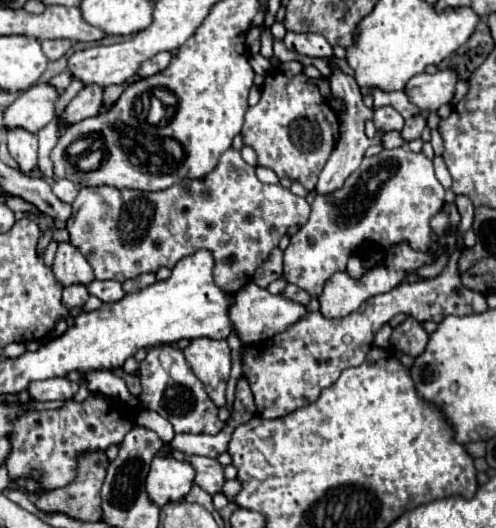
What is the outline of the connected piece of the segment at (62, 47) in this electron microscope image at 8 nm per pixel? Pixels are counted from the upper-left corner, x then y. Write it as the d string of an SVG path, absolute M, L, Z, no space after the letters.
M47 39L47 41L41 41L41 47L43 47L45 55L47 55L51 61L57 61L57 59L61 59L63 55L67 55L67 53L71 51L73 43L67 41L67 39L55 39L55 41Z

